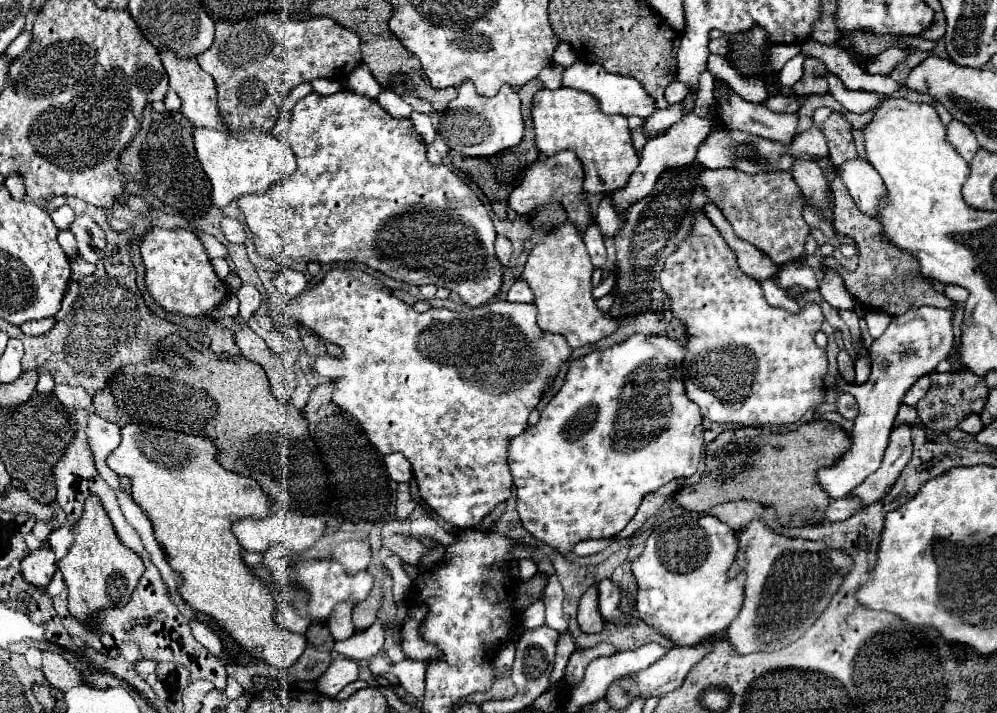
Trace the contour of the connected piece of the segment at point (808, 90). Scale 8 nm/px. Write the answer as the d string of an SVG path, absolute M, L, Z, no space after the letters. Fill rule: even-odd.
M808 56L804 62L804 76L792 86L792 90L798 95L809 95L812 93L827 93L828 80L826 80L828 68L818 58Z

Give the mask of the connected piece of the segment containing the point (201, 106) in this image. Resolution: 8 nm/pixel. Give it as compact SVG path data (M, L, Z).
M160 52L162 64L166 68L166 74L170 76L170 88L180 96L182 100L182 108L180 112L192 122L192 128L200 128L200 126L208 126L214 130L228 130L228 126L222 124L220 118L220 110L218 110L218 92L216 92L216 84L212 80L210 74L206 74L198 62L192 60L178 60L172 52Z

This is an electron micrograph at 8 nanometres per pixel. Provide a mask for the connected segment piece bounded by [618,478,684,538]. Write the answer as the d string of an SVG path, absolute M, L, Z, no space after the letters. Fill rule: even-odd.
M678 478L678 480L672 480L668 486L662 486L660 490L656 490L656 492L652 492L652 494L646 494L646 498L642 500L642 504L640 504L638 512L634 514L632 522L628 522L628 526L626 526L618 536L620 536L620 538L630 538L650 516L654 516L654 514L664 506L664 502L666 502L668 498L674 496L674 492L676 492L680 486L684 486L684 480Z

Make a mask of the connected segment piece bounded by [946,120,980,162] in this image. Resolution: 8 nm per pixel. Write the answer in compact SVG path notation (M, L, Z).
M952 120L948 126L948 140L950 144L962 154L962 158L966 162L970 162L974 158L974 154L978 152L978 142L976 136L972 134L972 130L968 130L968 126L964 126L960 120Z

